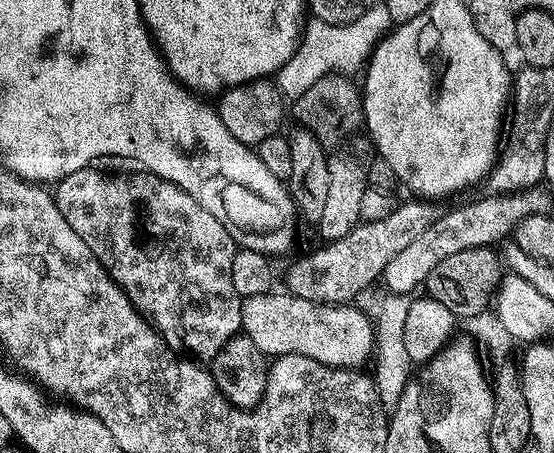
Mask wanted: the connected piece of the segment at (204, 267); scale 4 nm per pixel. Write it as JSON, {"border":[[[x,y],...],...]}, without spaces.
{"border":[[[95,168],[78,170],[62,178],[60,182],[54,183],[55,203],[61,212],[61,216],[65,216],[66,222],[69,223],[69,228],[73,228],[73,232],[77,232],[77,236],[81,236],[81,240],[85,244],[89,244],[89,252],[93,252],[93,256],[97,256],[97,260],[107,270],[107,275],[127,294],[131,305],[154,327],[156,334],[167,343],[168,347],[175,352],[184,350],[187,353],[184,355],[190,356],[195,360],[203,360],[199,358],[210,360],[222,352],[223,345],[240,333],[243,328],[243,321],[241,320],[243,299],[233,288],[233,256],[237,247],[229,236],[229,232],[225,232],[225,224],[221,224],[221,220],[217,220],[217,216],[212,216],[210,212],[205,212],[205,208],[201,208],[201,204],[197,204],[197,200],[193,200],[193,196],[189,196],[181,188],[177,188],[171,182],[165,181],[164,178],[158,178],[156,174],[138,173],[133,175],[131,179],[102,178],[95,171]]]}

